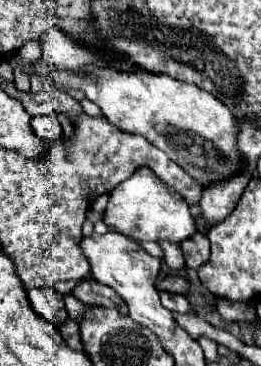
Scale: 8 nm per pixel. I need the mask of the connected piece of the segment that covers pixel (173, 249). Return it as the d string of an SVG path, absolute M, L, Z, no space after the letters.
M160 243L160 247L164 249L164 261L166 261L166 265L168 265L168 269L172 269L172 271L178 271L178 269L182 269L184 267L184 259L182 259L182 253L180 253L180 247L178 245L174 245L174 243Z

